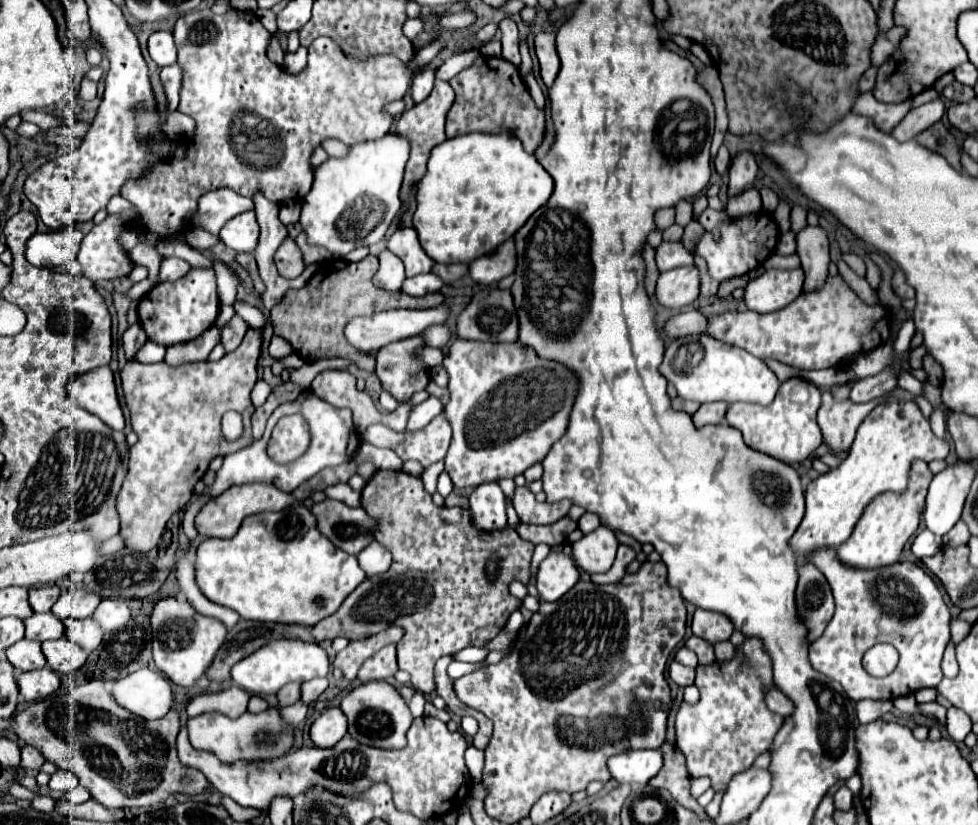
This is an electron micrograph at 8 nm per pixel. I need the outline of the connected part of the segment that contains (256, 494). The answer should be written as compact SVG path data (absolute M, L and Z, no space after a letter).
M246 483L246 485L232 485L230 489L226 489L222 495L210 499L200 513L196 515L196 531L200 535L206 537L232 537L240 523L248 517L248 515L256 515L256 513L264 513L264 511L282 511L286 507L290 507L294 503L294 495L280 491L274 485L268 483Z

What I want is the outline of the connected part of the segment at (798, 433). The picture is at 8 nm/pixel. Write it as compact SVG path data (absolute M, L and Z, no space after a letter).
M798 377L784 381L778 389L776 399L770 405L754 405L754 403L732 403L726 413L728 425L736 427L742 435L746 445L754 447L756 451L768 453L784 463L800 463L808 459L820 445L822 445L822 431L816 423L816 411L820 403L820 389L812 383L806 383Z

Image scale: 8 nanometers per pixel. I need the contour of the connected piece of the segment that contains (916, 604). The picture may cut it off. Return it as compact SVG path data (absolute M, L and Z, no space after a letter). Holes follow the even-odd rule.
M818 551L818 555L814 555L814 565L828 579L836 601L836 611L826 631L810 645L808 653L810 665L818 673L838 681L852 701L892 699L892 697L896 699L924 687L936 687L942 681L944 675L940 663L944 649L950 641L950 611L942 599L938 585L922 567L918 567L916 563L894 563L894 567L884 567L878 571L850 571L842 567L842 563L838 563L836 551ZM876 643L890 643L898 649L900 653L898 667L884 679L862 681L862 655Z

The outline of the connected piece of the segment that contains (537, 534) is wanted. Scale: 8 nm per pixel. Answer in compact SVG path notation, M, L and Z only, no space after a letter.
M562 517L560 521L556 521L552 525L524 525L524 523L520 523L516 527L516 531L524 541L530 541L534 545L546 543L546 545L554 547L554 545L564 543L568 533L572 533L576 527L578 527L576 521L570 521L568 517Z

